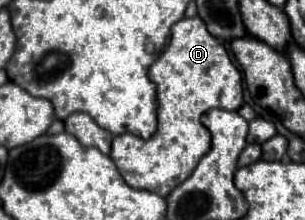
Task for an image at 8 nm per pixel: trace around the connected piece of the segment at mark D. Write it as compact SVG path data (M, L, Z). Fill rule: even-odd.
M199 17L181 19L171 27L171 39L169 45L163 49L163 53L157 57L157 61L149 67L149 79L157 85L157 131L151 139L141 139L129 133L113 137L111 145L111 159L117 165L121 177L127 185L133 189L145 189L151 193L157 193L161 197L167 197L179 183L183 183L193 169L197 167L199 159L209 151L211 147L211 135L201 123L201 115L213 107L237 111L243 105L243 87L241 87L241 73L233 65L225 45L211 37L207 33L207 27Z

